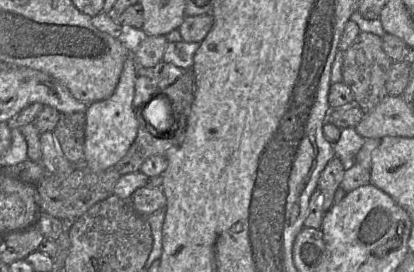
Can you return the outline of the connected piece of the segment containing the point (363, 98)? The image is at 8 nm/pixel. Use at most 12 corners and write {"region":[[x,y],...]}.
{"region":[[360,32],[343,51],[342,81],[372,111],[393,62],[382,37]]}

